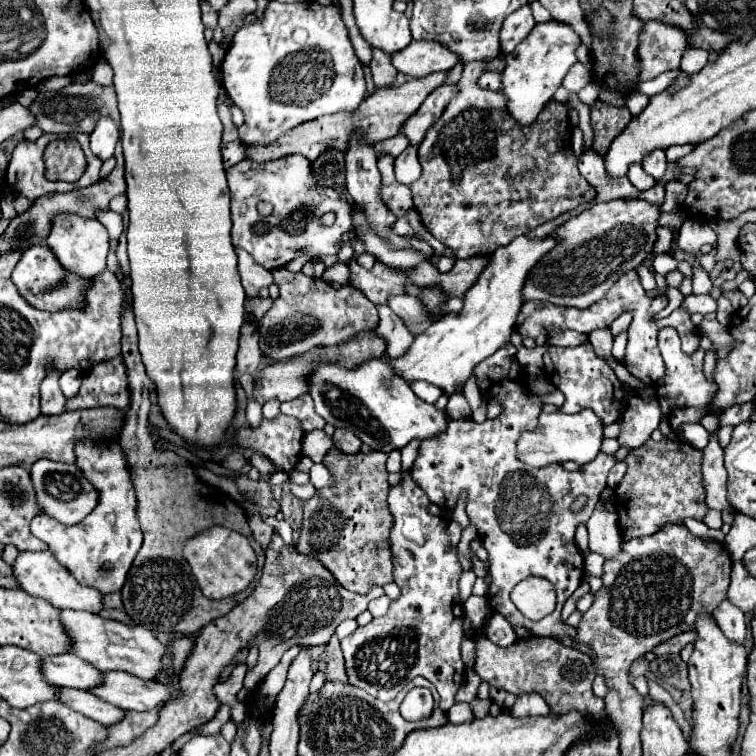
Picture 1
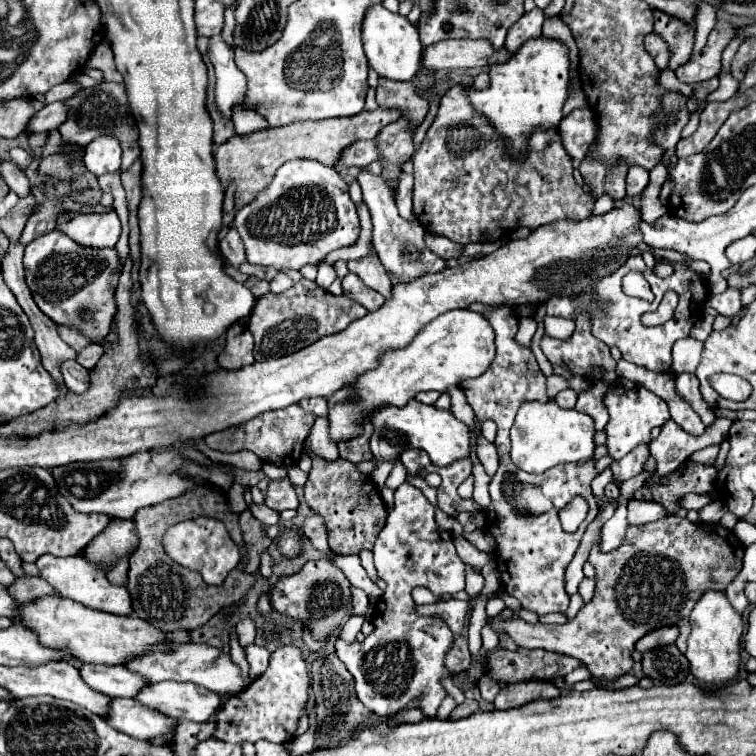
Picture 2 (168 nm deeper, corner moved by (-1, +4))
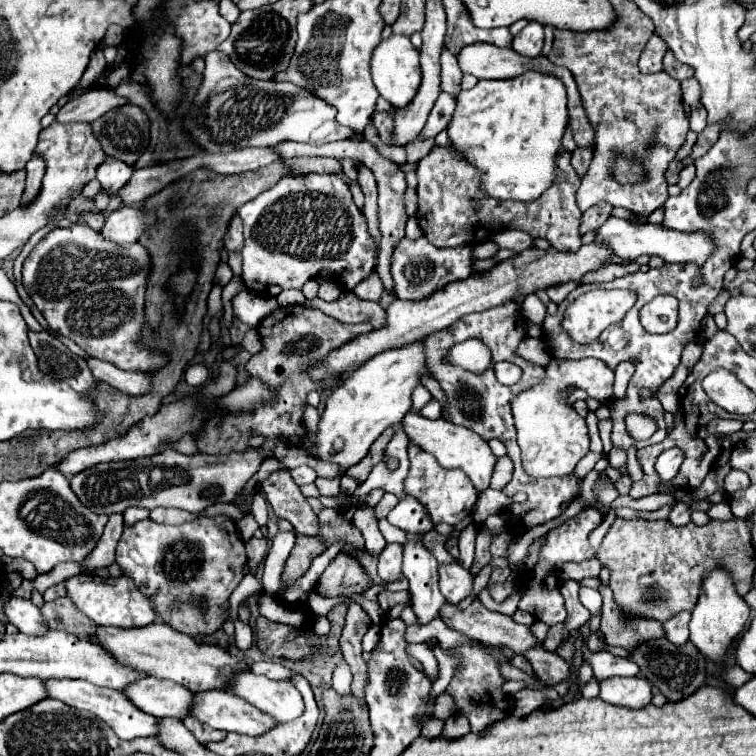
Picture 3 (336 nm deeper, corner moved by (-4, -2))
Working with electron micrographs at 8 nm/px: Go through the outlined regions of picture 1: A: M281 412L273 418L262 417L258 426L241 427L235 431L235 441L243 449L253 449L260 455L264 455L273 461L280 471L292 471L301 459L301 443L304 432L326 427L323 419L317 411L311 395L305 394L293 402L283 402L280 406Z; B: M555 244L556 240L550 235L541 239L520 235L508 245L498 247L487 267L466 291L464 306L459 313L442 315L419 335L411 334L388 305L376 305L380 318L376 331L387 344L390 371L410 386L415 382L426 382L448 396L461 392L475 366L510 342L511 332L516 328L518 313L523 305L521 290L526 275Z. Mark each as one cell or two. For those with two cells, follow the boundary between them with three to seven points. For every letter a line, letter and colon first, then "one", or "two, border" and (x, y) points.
A: two, border (280, 413), (283, 412), (293, 416), (300, 423), (304, 431)
B: two, border (414, 336), (412, 343), (400, 356), (390, 359)

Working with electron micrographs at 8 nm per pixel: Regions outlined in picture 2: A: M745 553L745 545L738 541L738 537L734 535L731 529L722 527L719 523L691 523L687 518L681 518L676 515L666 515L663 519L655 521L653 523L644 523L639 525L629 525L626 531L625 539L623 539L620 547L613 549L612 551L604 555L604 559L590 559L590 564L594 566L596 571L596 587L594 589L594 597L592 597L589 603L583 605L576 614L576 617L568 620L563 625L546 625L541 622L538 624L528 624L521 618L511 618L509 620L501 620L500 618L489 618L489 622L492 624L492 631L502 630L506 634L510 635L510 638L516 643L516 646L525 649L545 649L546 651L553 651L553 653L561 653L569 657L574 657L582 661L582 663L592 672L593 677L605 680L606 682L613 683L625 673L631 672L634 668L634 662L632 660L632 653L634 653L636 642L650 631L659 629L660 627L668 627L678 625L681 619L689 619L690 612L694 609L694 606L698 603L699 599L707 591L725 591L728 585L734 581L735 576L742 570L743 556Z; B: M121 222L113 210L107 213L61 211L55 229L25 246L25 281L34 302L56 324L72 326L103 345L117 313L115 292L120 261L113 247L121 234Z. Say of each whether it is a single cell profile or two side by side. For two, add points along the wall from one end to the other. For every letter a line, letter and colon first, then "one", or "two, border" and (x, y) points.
A: one
B: two, border (55, 228), (63, 231), (82, 246), (112, 248)

